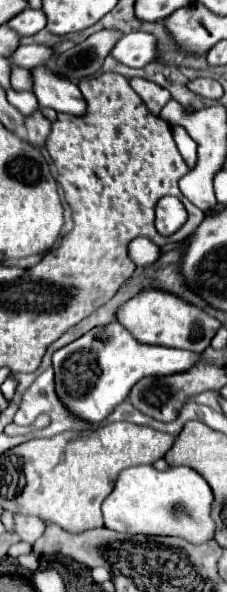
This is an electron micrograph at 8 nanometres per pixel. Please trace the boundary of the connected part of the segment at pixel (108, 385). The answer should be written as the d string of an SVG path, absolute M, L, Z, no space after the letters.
M119 324L97 326L79 340L63 346L53 354L55 370L55 392L71 414L83 418L83 422L103 422L117 404L121 404L131 388L147 376L179 374L191 370L195 362L201 362L203 354L191 354L189 350L171 350L163 346L147 346L135 342L135 338Z

